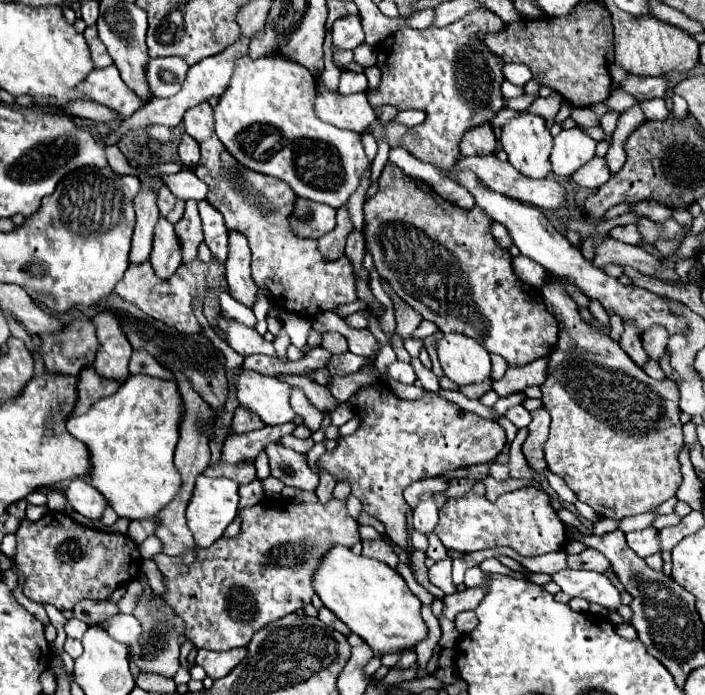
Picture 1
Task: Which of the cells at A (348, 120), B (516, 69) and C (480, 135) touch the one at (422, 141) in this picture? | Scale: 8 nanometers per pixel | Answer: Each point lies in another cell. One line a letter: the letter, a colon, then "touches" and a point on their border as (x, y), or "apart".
A: touches (368, 101)
B: touches (503, 72)
C: touches (465, 132)

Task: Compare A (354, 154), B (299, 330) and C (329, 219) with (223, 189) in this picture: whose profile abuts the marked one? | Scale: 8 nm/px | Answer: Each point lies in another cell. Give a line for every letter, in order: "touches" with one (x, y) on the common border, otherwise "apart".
A: touches (247, 166)
B: touches (300, 314)
C: touches (292, 227)

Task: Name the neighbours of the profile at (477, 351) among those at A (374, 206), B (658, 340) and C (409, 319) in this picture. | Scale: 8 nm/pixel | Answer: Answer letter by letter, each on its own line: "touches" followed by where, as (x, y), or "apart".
A: touches (470, 338)
B: apart
C: apart

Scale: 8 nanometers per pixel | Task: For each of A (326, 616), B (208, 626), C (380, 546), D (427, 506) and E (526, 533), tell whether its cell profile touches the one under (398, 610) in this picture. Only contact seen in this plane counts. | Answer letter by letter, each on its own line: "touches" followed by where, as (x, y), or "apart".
A: touches (338, 618)
B: touches (320, 563)
C: touches (378, 560)
D: apart
E: apart

